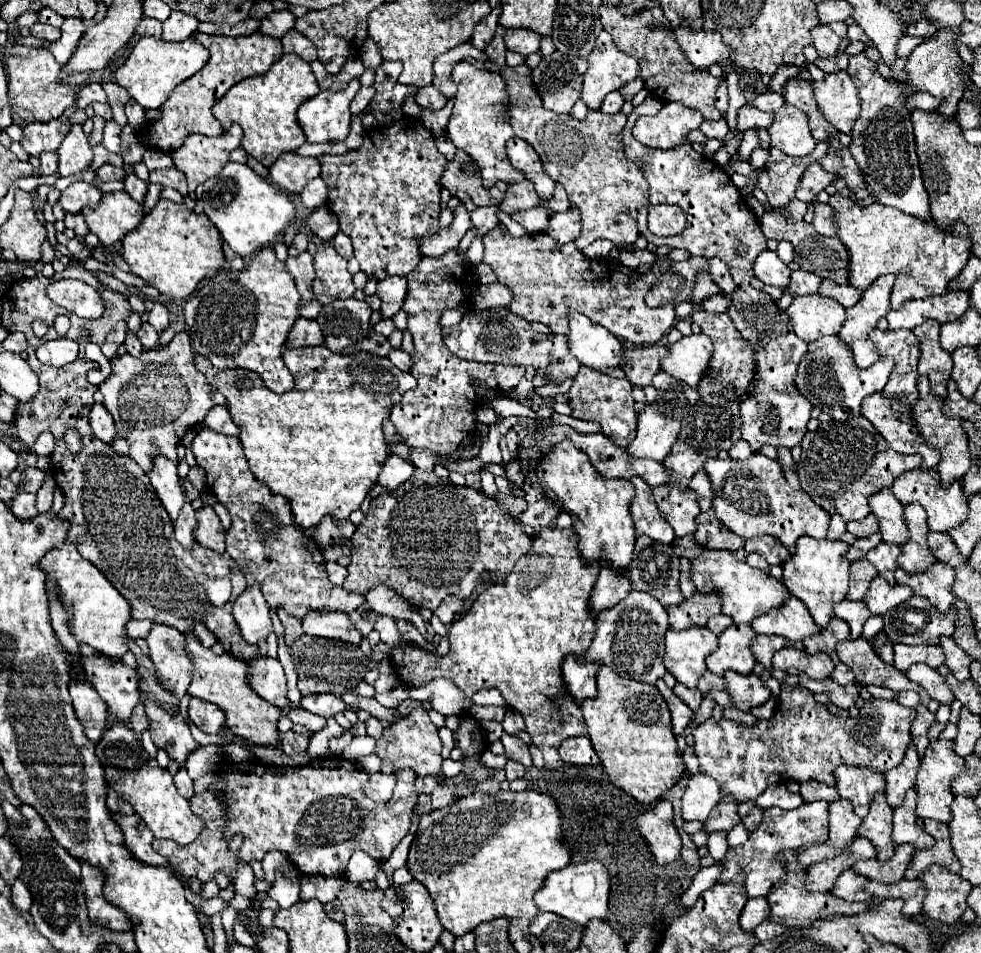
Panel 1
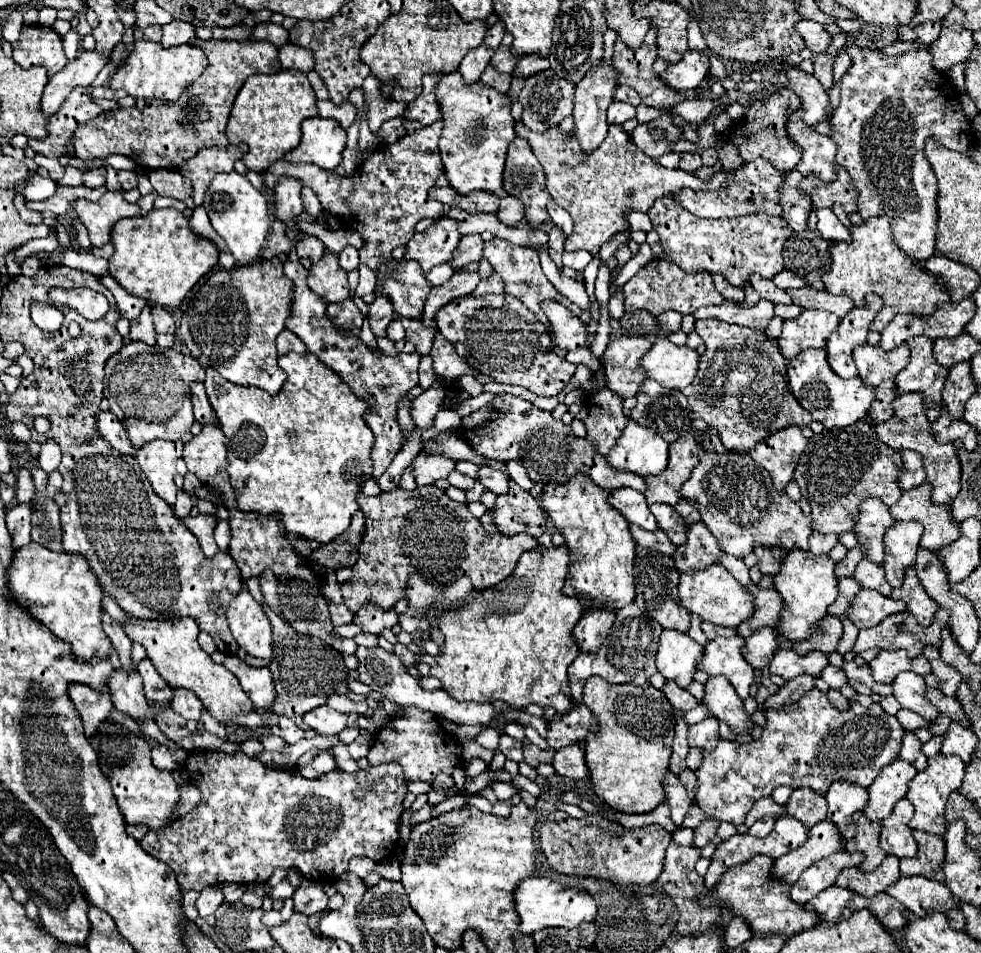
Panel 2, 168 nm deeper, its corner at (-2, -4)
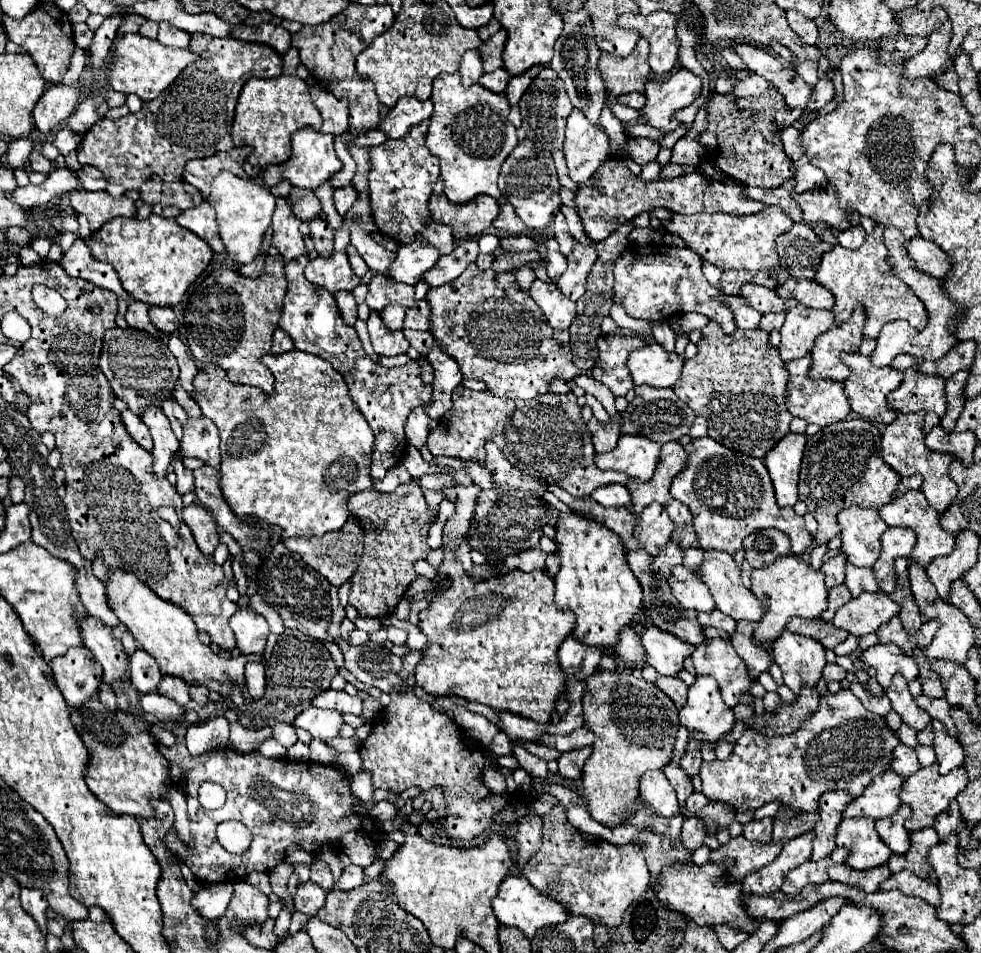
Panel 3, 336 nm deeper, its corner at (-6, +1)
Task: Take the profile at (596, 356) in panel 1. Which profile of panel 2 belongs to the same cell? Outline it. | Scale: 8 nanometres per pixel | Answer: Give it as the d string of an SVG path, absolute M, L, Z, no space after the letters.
M546 299L540 303L540 307L552 325L554 343L558 347L568 349L568 351L576 351L578 347L582 347L586 343L586 327L562 303Z

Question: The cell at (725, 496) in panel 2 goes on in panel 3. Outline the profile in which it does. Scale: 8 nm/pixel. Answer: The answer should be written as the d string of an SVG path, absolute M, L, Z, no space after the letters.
M710 436L696 438L684 448L690 464L674 478L670 494L690 508L698 544L704 550L720 550L734 556L742 548L744 538L752 534L752 530L762 528L776 528L784 532L792 540L794 554L804 554L804 550L814 546L814 536L806 530L804 518L792 508L778 506L774 486L762 460L728 450Z

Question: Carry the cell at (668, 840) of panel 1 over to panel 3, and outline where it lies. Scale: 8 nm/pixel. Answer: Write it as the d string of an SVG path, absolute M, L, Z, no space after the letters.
M556 804L542 816L542 832L542 846L536 856L524 864L522 872L532 886L566 904L574 916L582 914L606 926L618 926L624 910L650 888L652 872L644 858L644 846L614 846L602 838L580 832L568 822L562 804Z

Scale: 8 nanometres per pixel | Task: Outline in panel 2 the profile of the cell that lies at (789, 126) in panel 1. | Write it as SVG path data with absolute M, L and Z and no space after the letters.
M780 89L764 99L756 99L750 103L750 107L746 109L742 119L732 121L732 125L726 129L724 137L728 143L732 143L738 149L744 163L750 163L750 161L762 157L768 163L772 163L778 171L788 173L798 165L800 151L790 143L784 127L786 127L790 115L798 109L798 105L800 105L800 99L792 89Z

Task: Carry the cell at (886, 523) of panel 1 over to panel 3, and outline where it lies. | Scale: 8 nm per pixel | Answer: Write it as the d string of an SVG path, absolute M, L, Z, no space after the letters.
M852 506L838 514L842 550L848 562L856 566L874 566L880 556L880 536L888 524L880 518L878 508Z

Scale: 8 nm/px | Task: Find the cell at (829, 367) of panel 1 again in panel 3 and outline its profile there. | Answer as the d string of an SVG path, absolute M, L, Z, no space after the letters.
M804 356L792 362L786 362L786 368L790 372L790 380L788 380L788 392L786 392L786 406L788 412L792 416L804 418L810 424L818 424L818 426L830 426L836 424L840 420L846 420L848 414L852 412L846 390L844 390L844 382L828 382L828 380L820 380L816 382L814 378L808 378L808 370L812 368L812 356Z

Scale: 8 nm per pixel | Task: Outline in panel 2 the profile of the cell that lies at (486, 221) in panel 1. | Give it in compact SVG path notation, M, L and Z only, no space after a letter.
M464 235L452 253L450 265L456 271L460 271L464 265L480 261L482 259L482 247L484 247L484 241L480 239L480 235Z

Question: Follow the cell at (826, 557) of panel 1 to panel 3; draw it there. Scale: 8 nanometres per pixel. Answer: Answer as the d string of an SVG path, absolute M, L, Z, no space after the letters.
M796 554L780 556L770 566L754 570L752 590L756 596L764 596L764 594L770 596L768 610L764 618L758 622L758 628L754 630L754 638L758 642L776 640L792 616L818 618L826 610L826 604L828 604L828 588L824 582L824 574L820 574L820 570L812 568L802 556L796 556Z

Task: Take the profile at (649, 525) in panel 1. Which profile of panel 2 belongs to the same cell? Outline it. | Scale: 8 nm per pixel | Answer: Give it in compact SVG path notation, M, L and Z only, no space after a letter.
M620 489L620 491L612 491L608 495L608 503L612 507L616 507L616 511L628 519L628 523L632 525L640 525L646 531L654 531L656 527L656 519L652 519L652 513L648 509L648 503L644 499L644 495L640 491L632 491L632 489Z

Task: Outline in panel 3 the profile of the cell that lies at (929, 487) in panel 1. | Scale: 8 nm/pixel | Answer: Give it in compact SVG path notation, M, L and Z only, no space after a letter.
M908 490L906 494L894 498L890 504L882 506L880 508L880 516L882 520L888 524L888 526L906 526L906 528L912 528L916 530L916 536L918 536L918 542L916 542L916 548L912 552L912 560L922 564L922 566L928 566L934 558L938 556L946 556L954 550L954 534L948 534L942 526L940 526L940 514L936 514L936 510L928 508L926 506L926 498L924 498L924 492L922 490Z

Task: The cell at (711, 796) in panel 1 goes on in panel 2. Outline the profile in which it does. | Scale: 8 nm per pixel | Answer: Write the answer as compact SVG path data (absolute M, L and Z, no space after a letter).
M666 773L662 779L664 785L664 793L666 793L666 803L670 807L670 819L680 825L688 807L692 807L692 799L688 797L684 785L680 783L680 779L672 773Z

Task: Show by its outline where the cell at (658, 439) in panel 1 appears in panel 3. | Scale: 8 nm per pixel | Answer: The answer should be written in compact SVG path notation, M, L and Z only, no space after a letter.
M622 434L612 452L596 456L596 466L600 470L616 470L630 478L648 482L656 470L656 462L660 460L660 450L662 444L652 442L650 438Z

